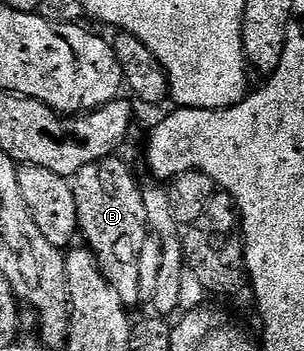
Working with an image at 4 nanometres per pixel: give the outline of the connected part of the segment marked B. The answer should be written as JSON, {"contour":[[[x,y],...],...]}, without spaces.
{"contour":[[[110,156],[99,160],[95,164],[87,164],[87,168],[83,168],[77,174],[73,175],[71,179],[71,185],[73,187],[73,195],[75,196],[75,208],[77,209],[77,224],[79,227],[80,237],[85,237],[84,245],[88,249],[93,251],[94,257],[97,258],[97,267],[101,269],[101,274],[111,284],[111,288],[115,288],[115,292],[119,292],[119,300],[126,308],[133,308],[136,302],[142,301],[141,289],[139,288],[139,256],[141,255],[141,249],[143,244],[147,241],[147,225],[145,221],[144,212],[144,196],[142,194],[142,187],[137,186],[137,182],[133,179],[133,174],[129,171],[129,166],[125,162],[120,162],[120,157]]]}

